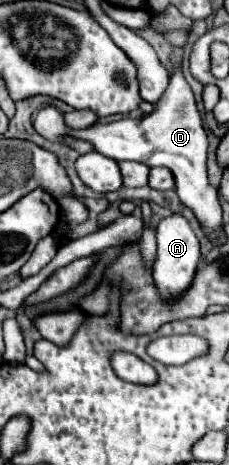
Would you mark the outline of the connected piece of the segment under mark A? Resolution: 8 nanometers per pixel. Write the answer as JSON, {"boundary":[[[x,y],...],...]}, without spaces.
{"boundary":[[[171,214],[169,218],[161,220],[157,226],[157,260],[153,264],[153,278],[163,298],[175,298],[181,290],[189,286],[193,274],[199,264],[199,238],[195,236],[193,228],[189,226],[187,218],[181,214]]]}

